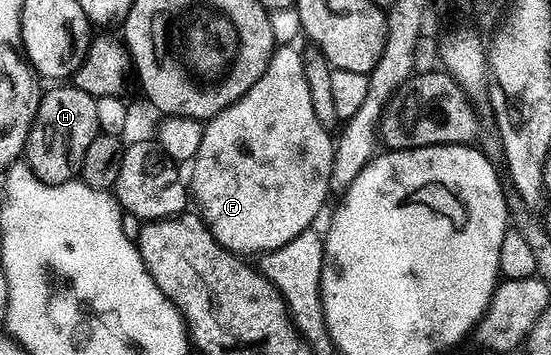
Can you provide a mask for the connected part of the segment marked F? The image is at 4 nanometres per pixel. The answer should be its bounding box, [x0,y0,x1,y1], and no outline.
[190,46,336,257]

